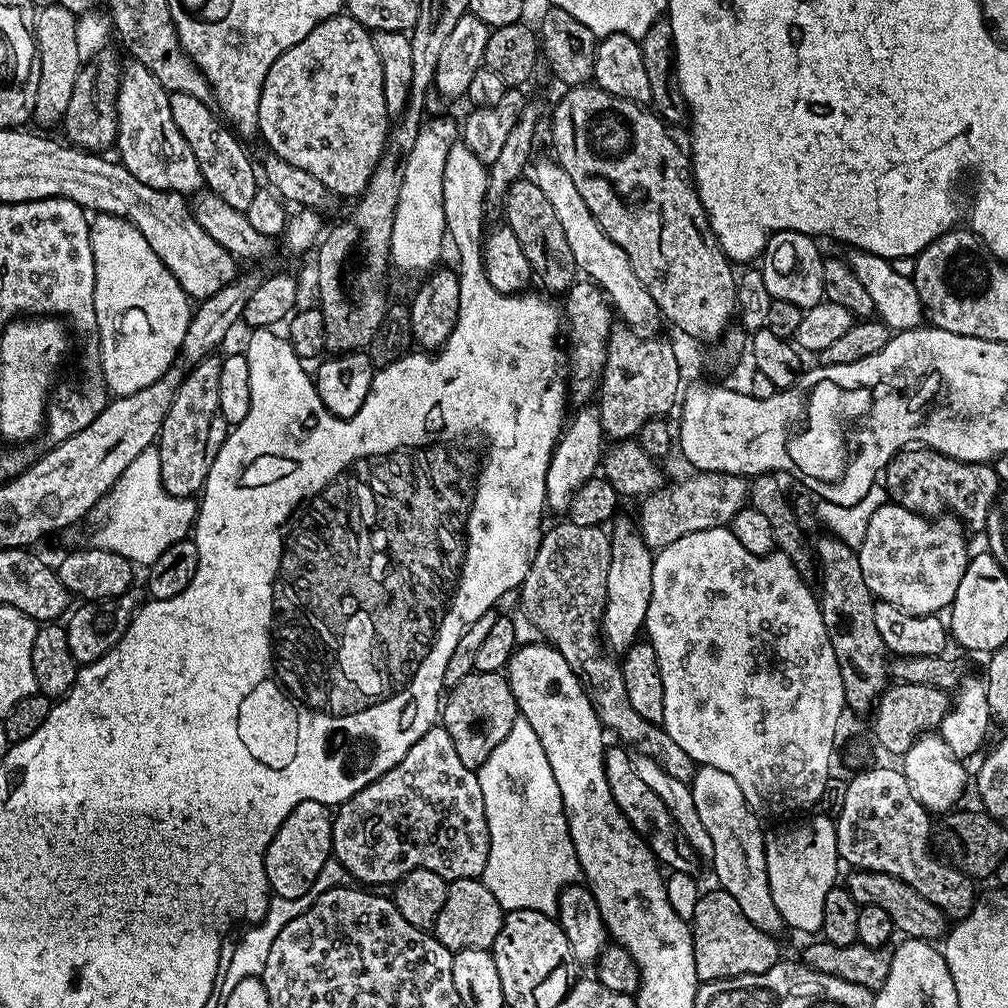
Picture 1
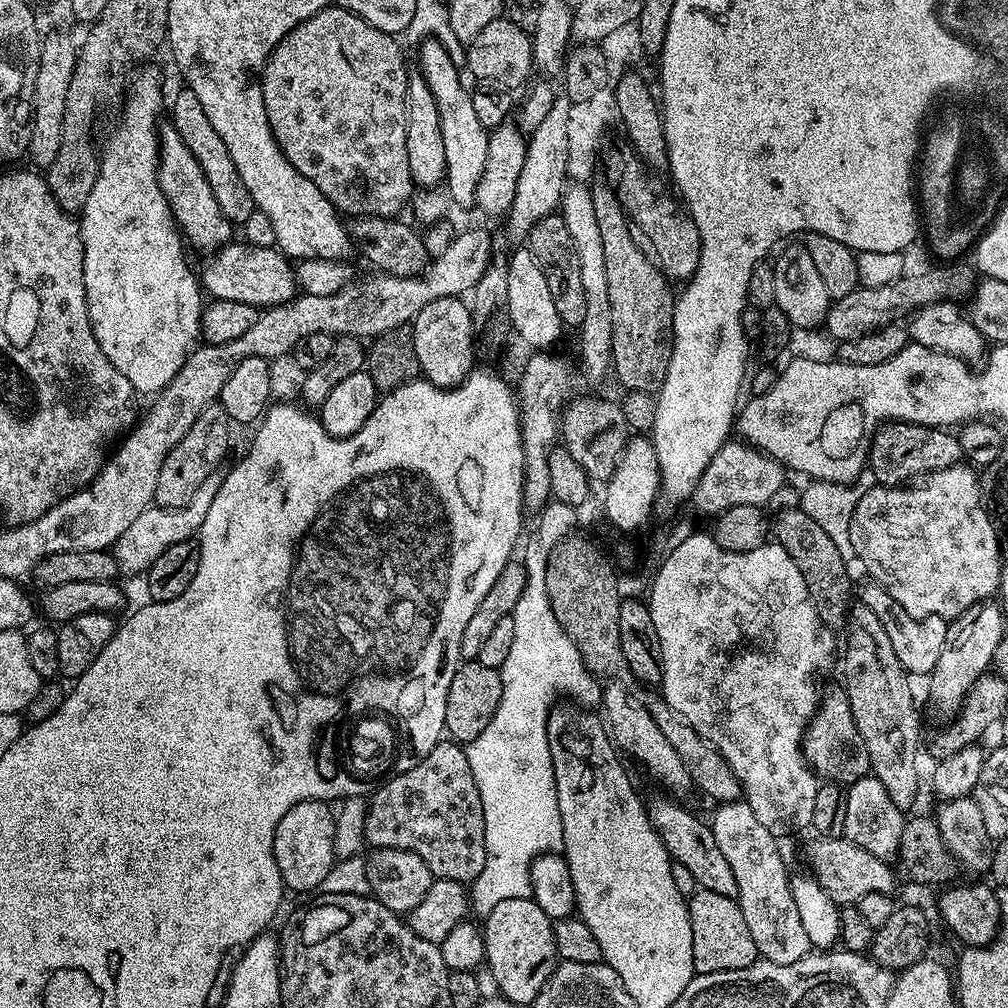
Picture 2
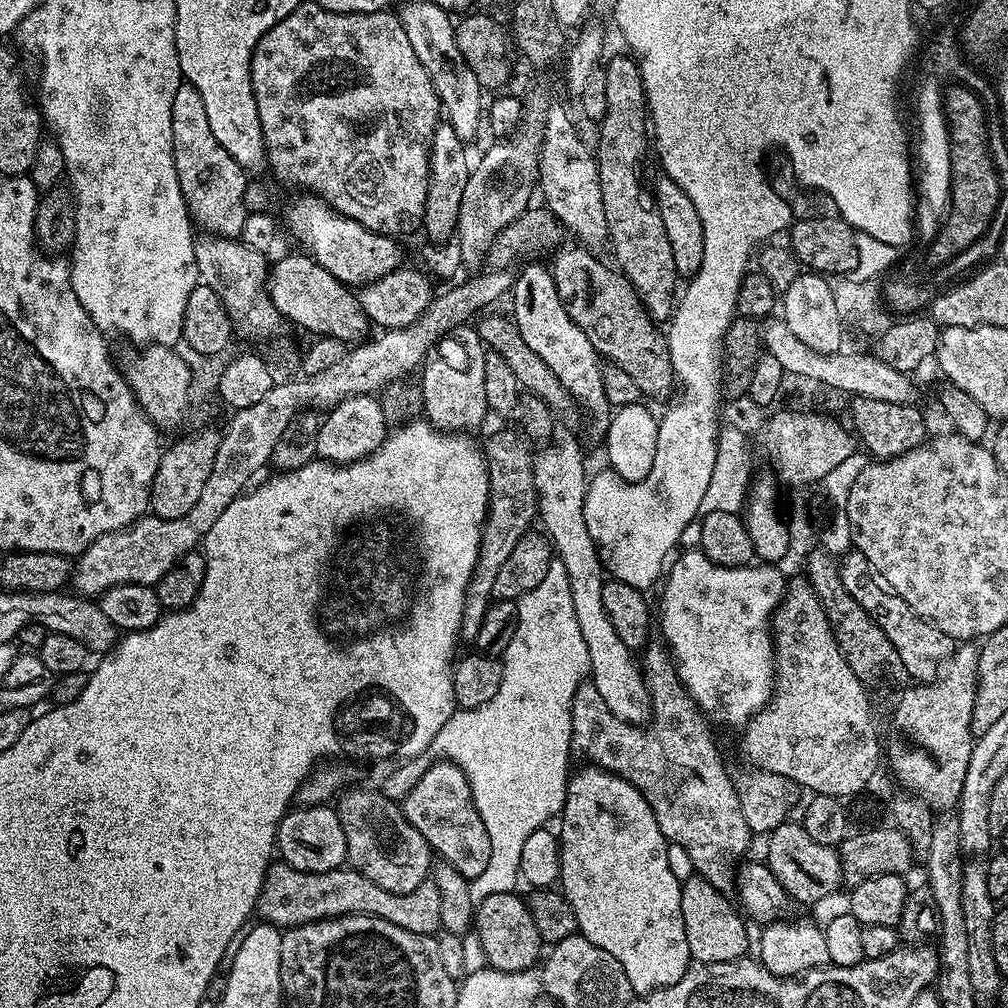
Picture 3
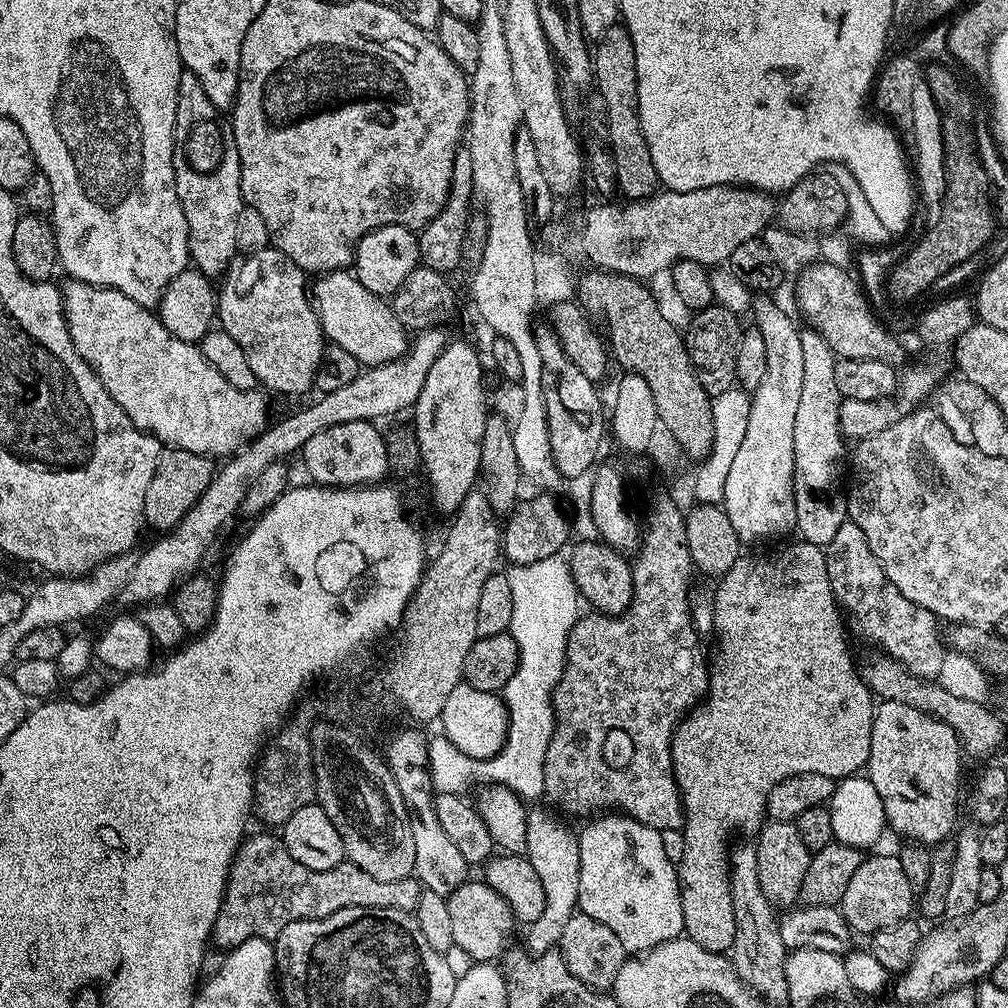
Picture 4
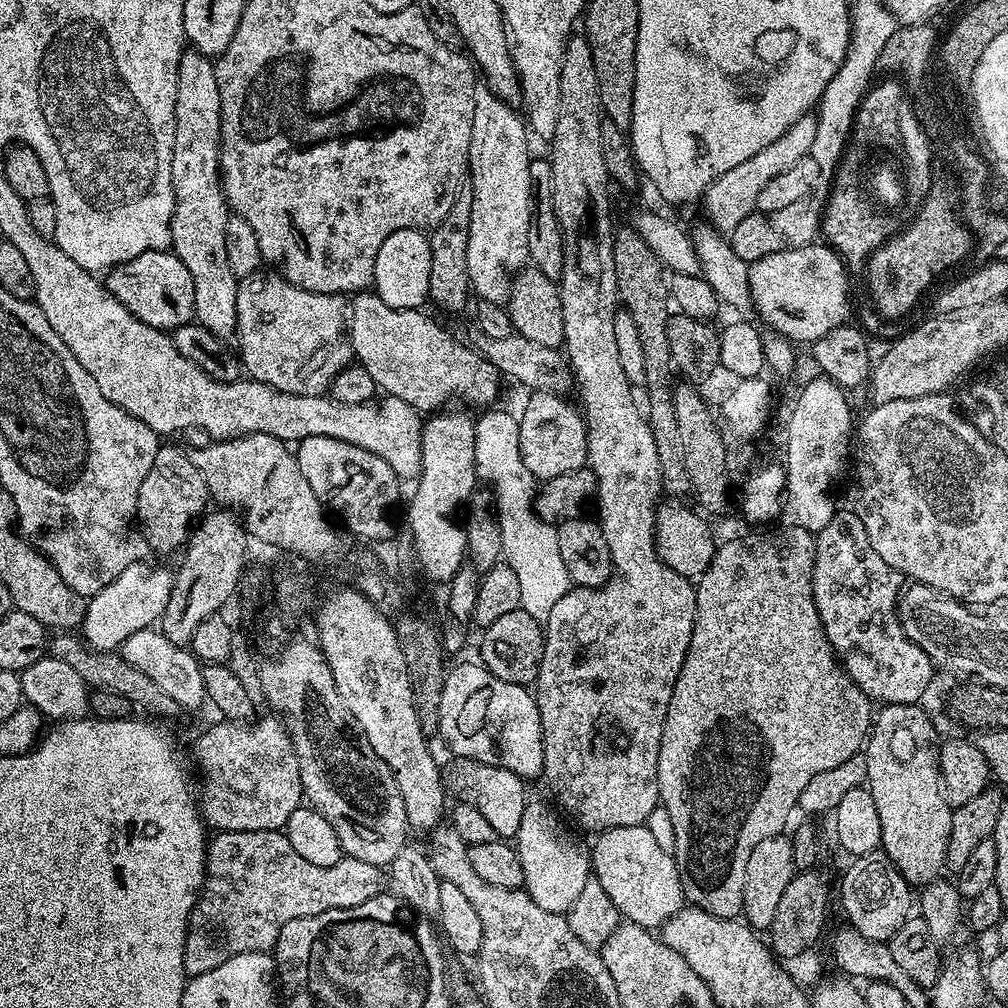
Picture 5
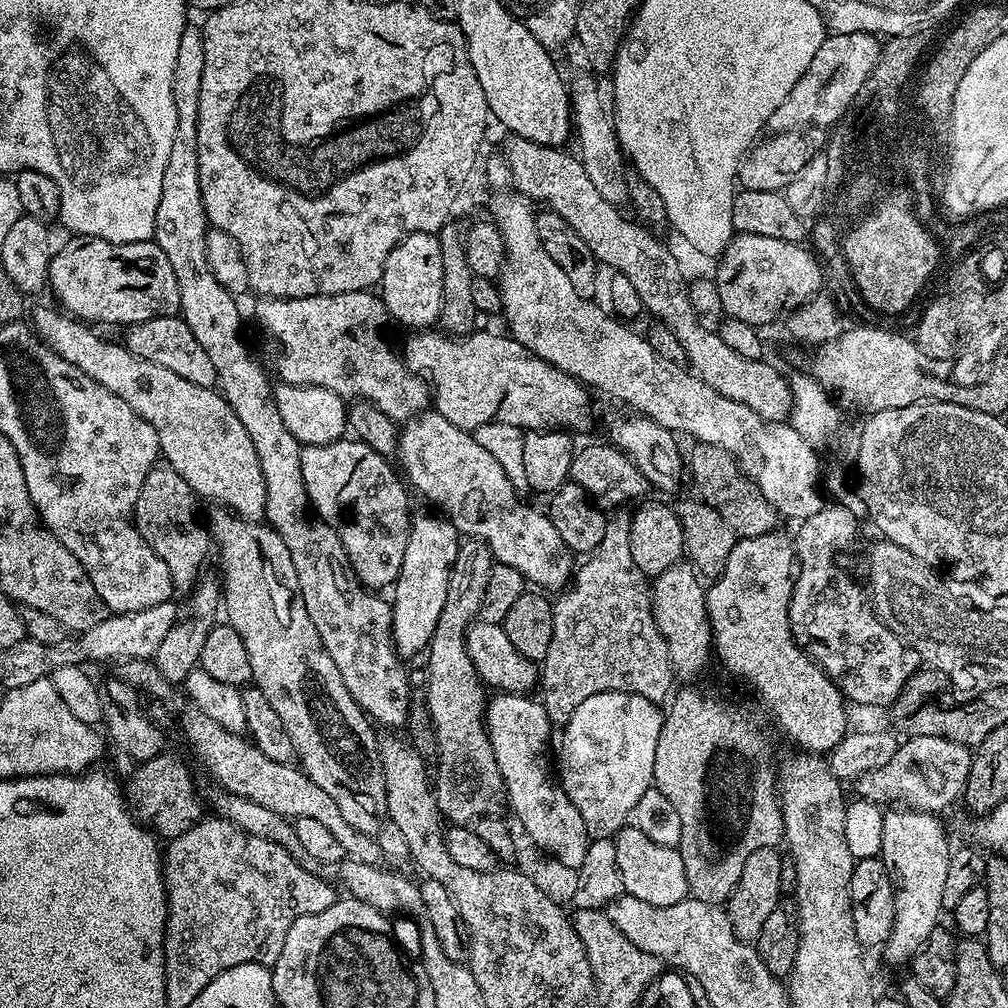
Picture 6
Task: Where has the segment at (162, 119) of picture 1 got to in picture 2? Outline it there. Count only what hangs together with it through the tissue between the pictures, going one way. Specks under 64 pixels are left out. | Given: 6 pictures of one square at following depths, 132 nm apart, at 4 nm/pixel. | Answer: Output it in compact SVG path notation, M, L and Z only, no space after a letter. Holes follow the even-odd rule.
M171 122L159 125L160 133L160 165L158 166L158 182L162 192L166 194L166 202L170 206L176 226L183 239L192 244L203 254L211 254L224 247L233 239L234 225L222 214L222 206L218 206L218 198L214 198L214 190L210 190L210 182L206 182L206 174L202 174L202 166L198 166L198 158L190 154L190 148L178 134Z

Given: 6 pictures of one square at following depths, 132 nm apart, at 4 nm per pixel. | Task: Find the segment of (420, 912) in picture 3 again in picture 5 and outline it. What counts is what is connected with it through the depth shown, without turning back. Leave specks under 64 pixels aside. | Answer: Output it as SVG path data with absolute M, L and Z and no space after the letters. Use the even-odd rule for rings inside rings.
M283 831L216 832L213 837L206 844L204 886L188 919L184 947L188 978L206 974L238 954L271 953L286 922L335 908L362 906L386 888L381 865L344 856L334 866L313 866L295 852Z

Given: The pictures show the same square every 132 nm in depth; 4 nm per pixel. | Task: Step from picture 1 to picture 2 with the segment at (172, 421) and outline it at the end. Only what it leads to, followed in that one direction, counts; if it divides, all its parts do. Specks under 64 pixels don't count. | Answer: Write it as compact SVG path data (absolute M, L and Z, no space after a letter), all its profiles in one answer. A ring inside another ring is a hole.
M219 402L202 410L202 414L198 414L198 419L194 421L194 426L190 426L186 438L182 438L182 442L178 442L174 450L170 450L166 462L162 462L162 470L158 473L155 503L161 508L186 506L186 502L194 498L198 486L202 486L202 482L206 482L206 478L217 471L220 455L224 452L224 443L231 438L232 431L234 425Z

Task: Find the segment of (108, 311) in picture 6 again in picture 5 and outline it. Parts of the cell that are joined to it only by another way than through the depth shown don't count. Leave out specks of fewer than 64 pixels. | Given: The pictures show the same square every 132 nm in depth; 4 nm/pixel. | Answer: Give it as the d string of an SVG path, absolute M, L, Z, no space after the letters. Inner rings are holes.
M171 250L162 252L147 252L138 254L138 258L117 264L115 268L107 269L106 287L110 294L134 318L146 322L146 326L154 326L161 330L174 330L183 324L193 323L194 310L194 278L190 278L190 270L182 266L182 262Z

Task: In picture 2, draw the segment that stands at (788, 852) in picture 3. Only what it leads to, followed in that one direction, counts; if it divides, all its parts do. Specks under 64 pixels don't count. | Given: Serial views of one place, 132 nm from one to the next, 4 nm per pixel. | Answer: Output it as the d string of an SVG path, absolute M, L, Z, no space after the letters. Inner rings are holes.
M843 836L838 837L838 838L821 838L821 837L819 837L819 838L816 838L814 840L815 841L808 848L808 862L812 866L812 869L810 869L811 873L813 875L813 877L815 878L815 880L818 881L818 883L820 885L822 885L822 887L825 890L828 891L828 893L830 894L830 898L838 906L856 906L856 905L859 905L860 899L862 899L862 897L864 897L866 894L874 894L875 892L886 892L889 894L895 893L894 890L896 888L897 873L894 871L894 868L893 868L894 873L892 873L892 868L890 866L891 863L889 863L888 860L879 860L879 858L876 857L874 854L870 854L866 850L862 850L862 846L854 846L854 844L852 842L845 839Z

